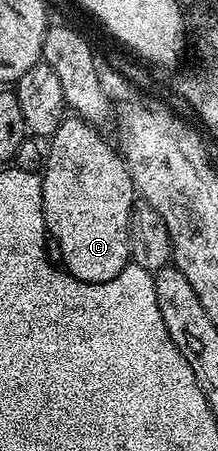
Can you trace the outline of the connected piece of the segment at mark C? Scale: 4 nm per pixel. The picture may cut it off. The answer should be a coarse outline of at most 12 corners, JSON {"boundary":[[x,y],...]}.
{"boundary":[[97,125],[48,139],[42,215],[76,280],[130,262],[136,201]]}

